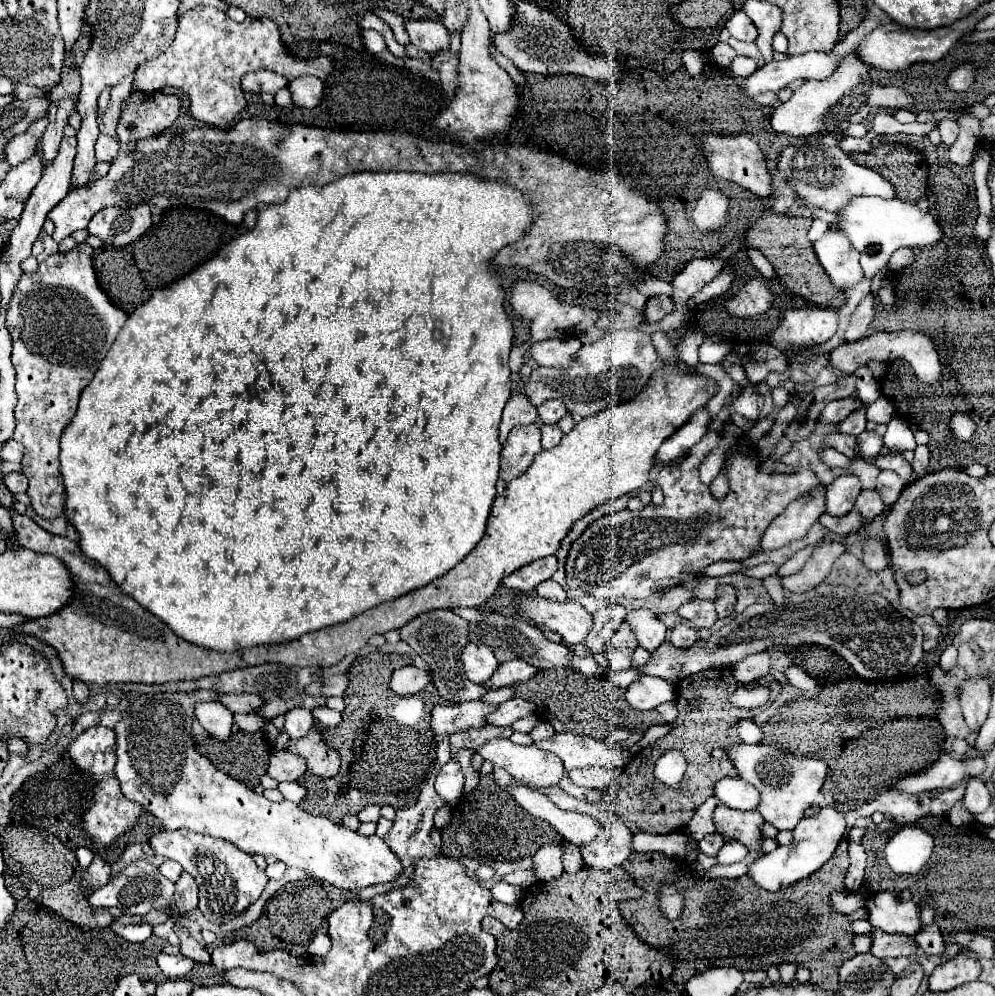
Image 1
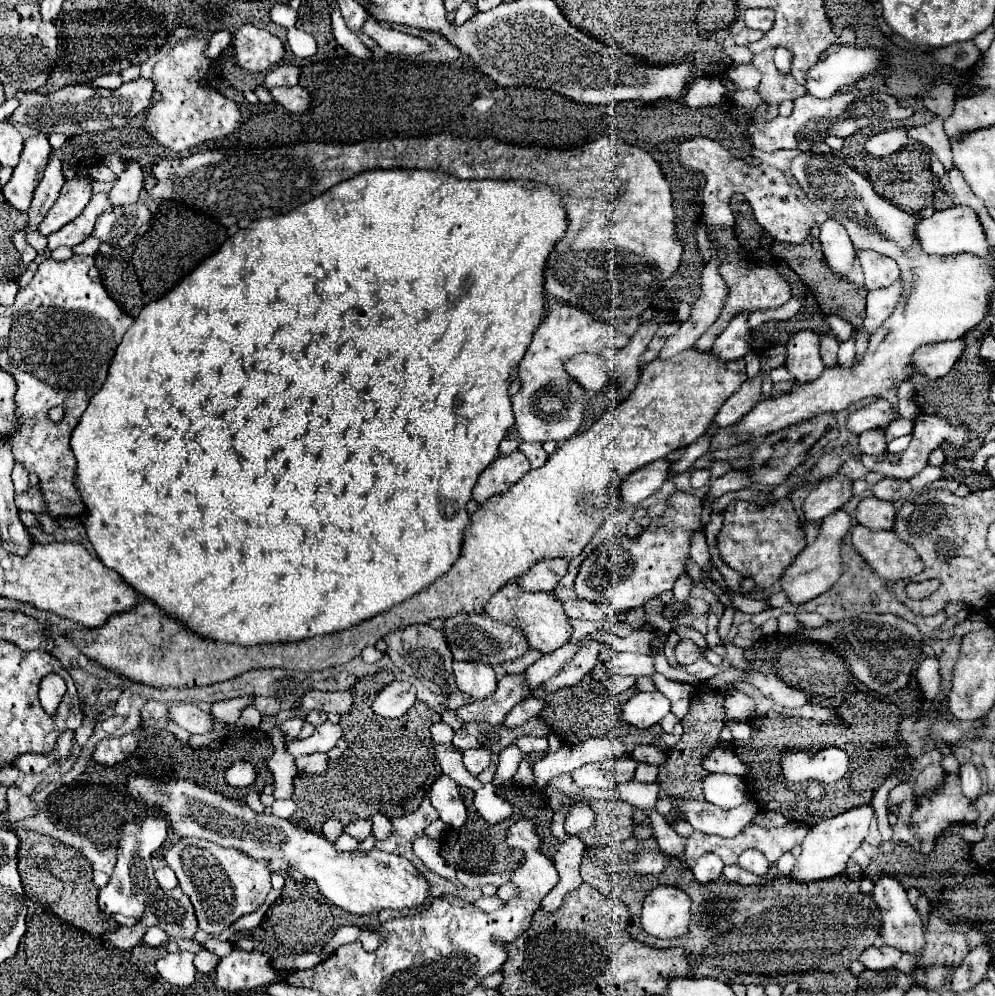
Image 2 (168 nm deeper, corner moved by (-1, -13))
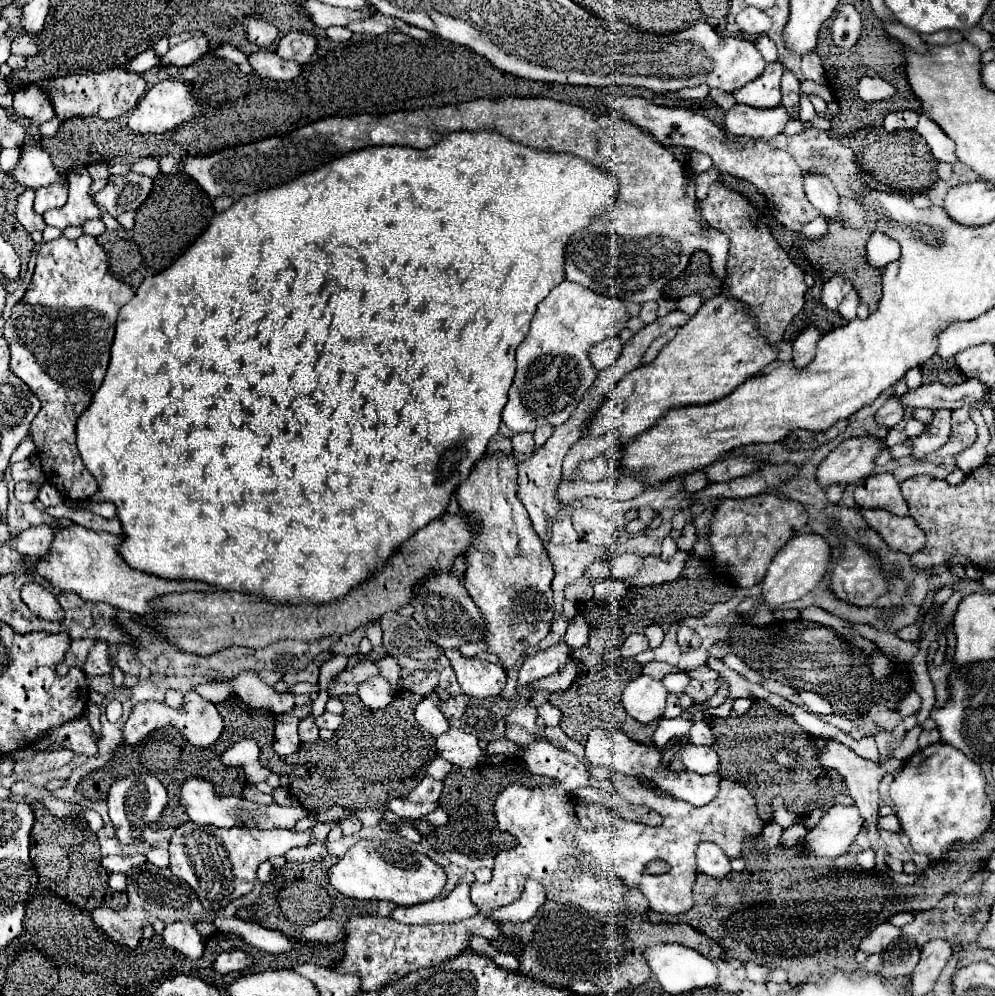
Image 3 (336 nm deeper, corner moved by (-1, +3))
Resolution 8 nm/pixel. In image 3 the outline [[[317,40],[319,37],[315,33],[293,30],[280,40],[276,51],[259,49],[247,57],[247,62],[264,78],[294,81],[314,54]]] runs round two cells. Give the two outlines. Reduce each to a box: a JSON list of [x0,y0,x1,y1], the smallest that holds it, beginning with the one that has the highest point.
[[275,30,319,65],[247,49,303,81]]

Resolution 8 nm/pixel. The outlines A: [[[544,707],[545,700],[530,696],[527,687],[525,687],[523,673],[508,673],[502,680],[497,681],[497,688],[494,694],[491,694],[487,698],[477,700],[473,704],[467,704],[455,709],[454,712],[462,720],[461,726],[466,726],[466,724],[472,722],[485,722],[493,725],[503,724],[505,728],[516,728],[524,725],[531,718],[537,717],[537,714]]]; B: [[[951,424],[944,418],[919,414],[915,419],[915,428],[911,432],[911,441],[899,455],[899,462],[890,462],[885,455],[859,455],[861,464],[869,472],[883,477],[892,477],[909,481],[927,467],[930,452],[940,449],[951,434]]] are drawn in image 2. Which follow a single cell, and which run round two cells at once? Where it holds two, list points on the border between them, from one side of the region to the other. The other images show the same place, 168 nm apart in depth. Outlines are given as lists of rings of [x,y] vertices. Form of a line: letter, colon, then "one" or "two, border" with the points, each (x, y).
A: two, border (529, 696), (518, 701), (503, 717), (502, 723)
B: one

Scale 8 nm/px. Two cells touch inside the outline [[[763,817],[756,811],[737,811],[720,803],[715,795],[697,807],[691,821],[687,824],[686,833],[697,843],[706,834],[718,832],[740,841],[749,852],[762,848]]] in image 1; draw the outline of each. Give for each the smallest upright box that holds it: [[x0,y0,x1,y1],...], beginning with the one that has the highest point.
[[686,795,719,843],[713,802,764,852]]

